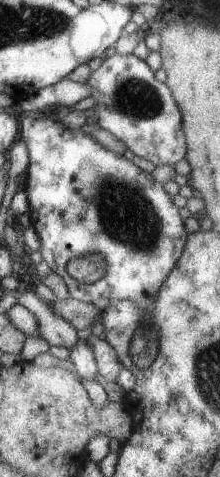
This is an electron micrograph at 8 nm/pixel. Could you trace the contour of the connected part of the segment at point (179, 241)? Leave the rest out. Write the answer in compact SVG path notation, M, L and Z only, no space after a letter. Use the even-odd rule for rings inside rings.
M47 113L43 118L31 118L27 114L18 118L19 140L27 146L30 162L25 170L24 182L30 208L26 217L41 241L40 252L47 266L65 282L71 299L91 303L94 298L102 296L111 300L131 301L145 313L151 313L158 290L183 254L188 235L172 196L151 173L143 171L124 155L105 149L91 133L85 133L81 128L66 127ZM100 252L107 261L107 274L102 279L86 284L67 273L66 264L72 258L86 254L99 255Z

